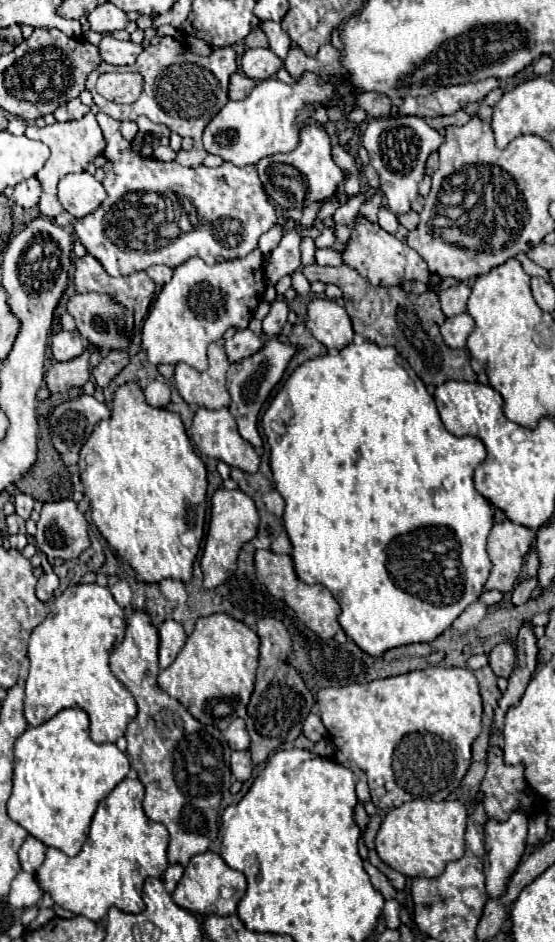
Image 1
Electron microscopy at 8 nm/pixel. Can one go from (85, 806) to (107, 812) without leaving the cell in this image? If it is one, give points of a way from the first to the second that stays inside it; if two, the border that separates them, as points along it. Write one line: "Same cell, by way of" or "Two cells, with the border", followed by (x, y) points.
Two cells, with the border (48, 847), (58, 848), (70, 857), (77, 856), (89, 837), (91, 822), (99, 804), (107, 798), (119, 782), (128, 777)

